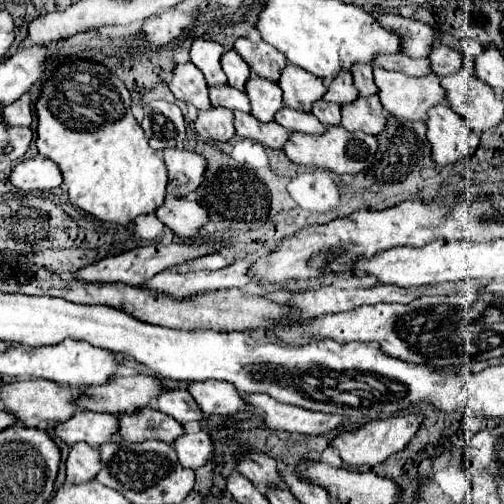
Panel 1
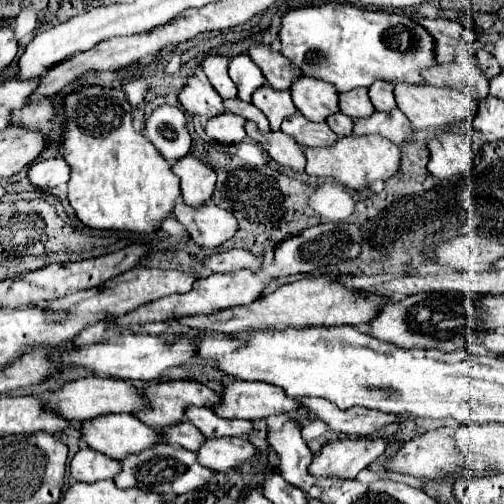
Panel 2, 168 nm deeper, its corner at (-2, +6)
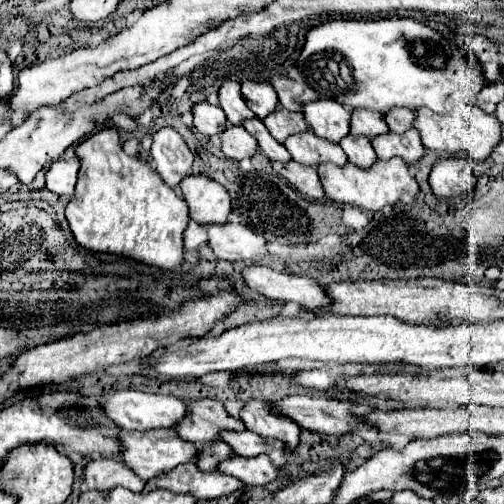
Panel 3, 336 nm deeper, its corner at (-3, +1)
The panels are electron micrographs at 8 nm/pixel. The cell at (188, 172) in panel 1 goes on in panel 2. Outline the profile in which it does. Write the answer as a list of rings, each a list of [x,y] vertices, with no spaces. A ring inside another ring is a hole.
[[[189,153],[181,157],[179,161],[175,161],[171,169],[181,179],[181,197],[187,205],[197,207],[197,205],[203,205],[211,197],[217,175],[201,159]]]

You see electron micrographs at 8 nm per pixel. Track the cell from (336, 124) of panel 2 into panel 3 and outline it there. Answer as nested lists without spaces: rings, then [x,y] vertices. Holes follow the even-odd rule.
[[[348,134],[340,146],[344,148],[346,156],[348,156],[348,162],[360,166],[360,168],[370,168],[374,162],[376,162],[376,152],[372,150],[372,144],[368,138],[364,136],[352,136]]]

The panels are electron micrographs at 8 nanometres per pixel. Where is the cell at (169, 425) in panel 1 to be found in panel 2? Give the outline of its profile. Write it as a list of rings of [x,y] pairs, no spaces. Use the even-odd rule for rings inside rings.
[[[181,421],[179,425],[173,425],[171,429],[161,429],[159,433],[163,433],[163,437],[167,437],[167,443],[179,445],[187,451],[197,451],[201,447],[201,443],[205,441],[203,433],[199,433],[199,429],[195,425],[191,425],[189,421]]]

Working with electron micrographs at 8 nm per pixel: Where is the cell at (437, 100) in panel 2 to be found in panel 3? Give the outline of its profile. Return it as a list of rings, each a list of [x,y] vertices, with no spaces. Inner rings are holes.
[[[476,106],[464,108],[464,110],[456,110],[454,114],[446,114],[446,116],[434,114],[428,108],[420,108],[416,112],[414,128],[420,132],[422,144],[428,150],[434,150],[434,152],[444,154],[444,156],[462,154],[460,158],[474,160],[474,162],[484,162],[492,154],[492,150],[500,142],[500,130],[502,130],[498,126],[494,114],[486,114],[480,108],[476,108]]]

